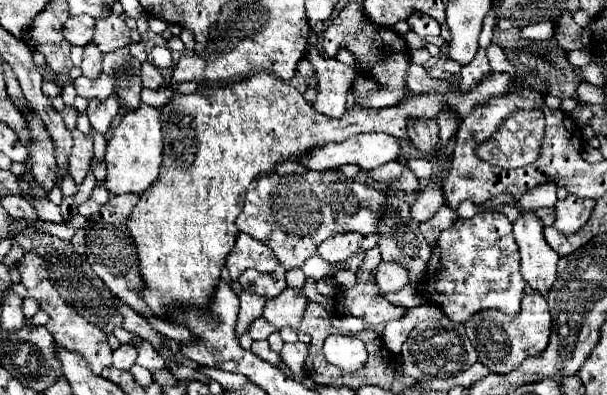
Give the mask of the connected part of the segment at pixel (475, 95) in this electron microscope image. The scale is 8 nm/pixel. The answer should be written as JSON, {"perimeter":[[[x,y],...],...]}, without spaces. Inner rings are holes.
{"perimeter":[[[257,72],[249,76],[243,82],[235,82],[229,86],[207,86],[201,84],[197,92],[181,98],[169,100],[165,106],[159,108],[161,112],[161,128],[163,128],[163,140],[165,140],[165,152],[163,152],[163,166],[161,174],[155,184],[151,184],[131,210],[131,216],[127,220],[127,228],[137,244],[139,250],[139,270],[143,270],[143,282],[145,292],[143,300],[147,306],[157,312],[163,320],[171,322],[165,314],[171,304],[181,306],[197,306],[205,308],[215,284],[219,282],[221,268],[225,266],[227,252],[231,252],[235,244],[235,236],[239,230],[235,228],[235,218],[239,216],[243,208],[243,196],[249,184],[265,172],[273,170],[273,164],[279,160],[291,160],[301,156],[303,152],[311,150],[315,144],[327,144],[327,142],[343,142],[353,134],[361,132],[383,132],[389,136],[395,136],[397,140],[407,138],[407,118],[437,118],[443,110],[457,110],[457,114],[463,118],[475,108],[475,104],[485,104],[491,96],[503,96],[509,92],[513,84],[513,78],[509,74],[491,72],[487,78],[481,80],[481,84],[461,94],[457,90],[449,90],[445,94],[421,94],[411,96],[399,106],[391,108],[359,108],[359,104],[353,106],[353,110],[347,110],[343,118],[327,118],[303,98],[303,94],[291,86],[285,80],[279,80],[271,72]]]}

